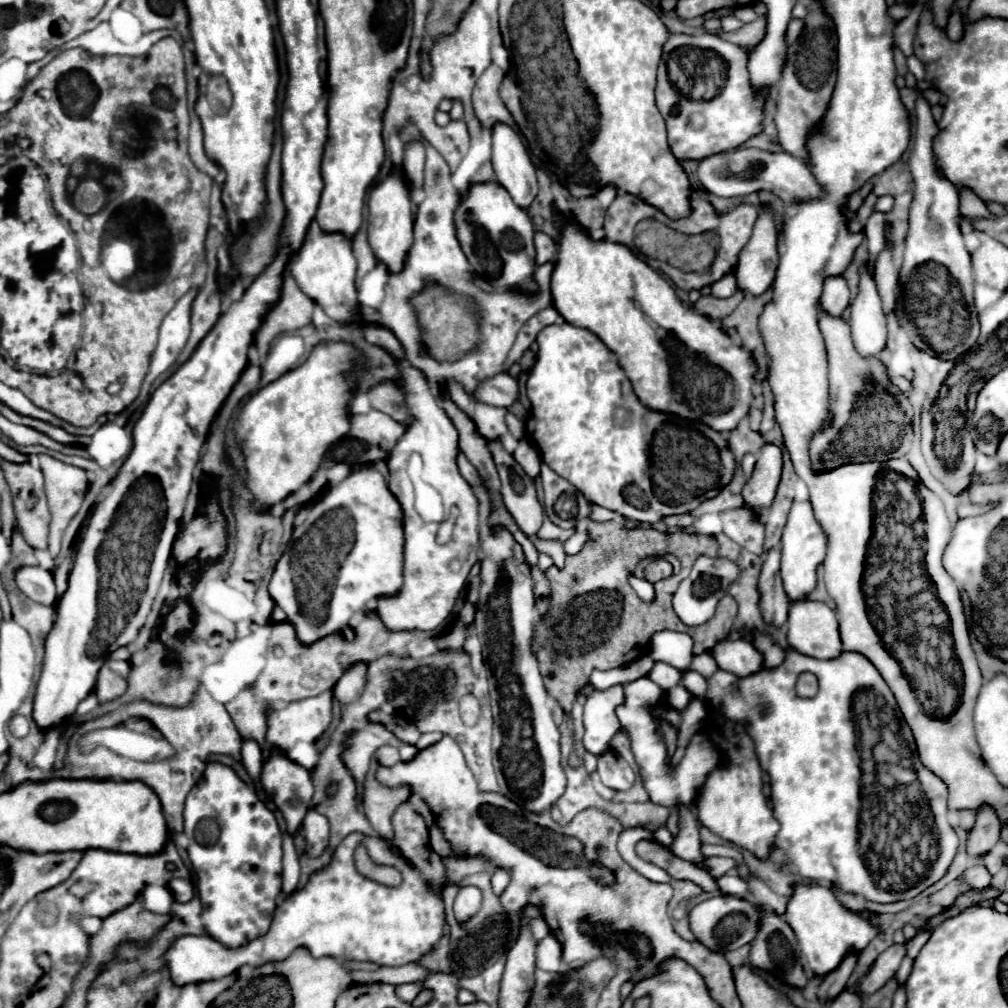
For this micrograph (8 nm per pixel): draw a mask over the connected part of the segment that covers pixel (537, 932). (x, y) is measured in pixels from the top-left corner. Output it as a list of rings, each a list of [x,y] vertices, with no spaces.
[[[532,920],[532,922],[530,922],[530,928],[532,928],[532,936],[534,936],[536,942],[550,934],[550,928],[548,928],[548,924],[546,924],[544,920]]]

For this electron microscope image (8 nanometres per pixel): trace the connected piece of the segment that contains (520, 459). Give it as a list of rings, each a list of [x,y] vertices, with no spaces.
[[[522,438],[518,448],[514,450],[514,460],[524,468],[524,472],[530,476],[530,478],[536,478],[540,474],[540,454],[538,450],[528,442],[528,438]]]

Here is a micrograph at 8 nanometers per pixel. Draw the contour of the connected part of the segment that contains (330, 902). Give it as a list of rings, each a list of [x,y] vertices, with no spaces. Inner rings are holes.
[[[402,802],[396,808],[392,826],[392,840],[360,836],[360,842],[366,844],[372,860],[396,866],[402,872],[400,886],[390,888],[360,876],[354,864],[354,850],[358,844],[356,834],[346,836],[336,846],[330,864],[314,872],[302,890],[292,892],[290,898],[276,908],[270,930],[264,936],[240,948],[228,948],[210,936],[178,938],[166,952],[172,980],[180,986],[218,980],[236,972],[244,964],[260,966],[264,962],[284,960],[298,946],[308,948],[316,958],[332,956],[338,960],[374,962],[378,966],[394,968],[418,962],[424,954],[432,952],[444,936],[446,914],[442,888],[446,886],[448,872],[442,858],[430,848],[424,818],[410,806],[410,802]],[[392,848],[398,848],[400,854],[394,854]]]

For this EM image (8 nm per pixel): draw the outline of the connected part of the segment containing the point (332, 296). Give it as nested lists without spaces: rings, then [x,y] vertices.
[[[316,220],[310,222],[308,232],[304,236],[304,244],[292,254],[288,262],[288,270],[302,288],[306,296],[310,296],[316,304],[324,308],[324,312],[332,320],[350,322],[356,312],[356,258],[350,248],[350,240],[342,232],[324,232]]]

